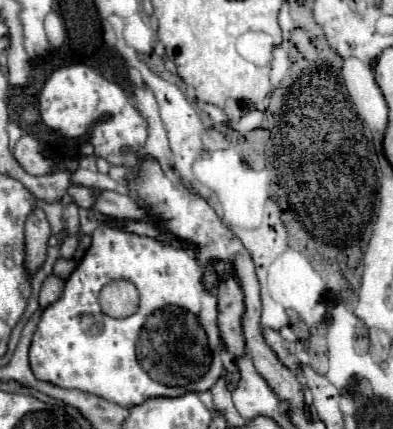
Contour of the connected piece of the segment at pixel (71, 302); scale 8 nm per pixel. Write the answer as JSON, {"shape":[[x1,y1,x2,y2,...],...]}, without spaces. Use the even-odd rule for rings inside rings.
{"shape":[[101,224,93,232,91,248,67,278,61,298,43,310,29,348,29,364,35,378,59,388,75,388,95,394,119,406,143,404,147,398,157,396,175,398,187,392,209,390,223,374,221,352,225,346,217,328,217,296,205,288,203,276,205,268,191,250,173,248,155,238,137,236,117,226],[117,278,131,280,141,298,137,314,123,320,105,316,97,302,99,290]]}

